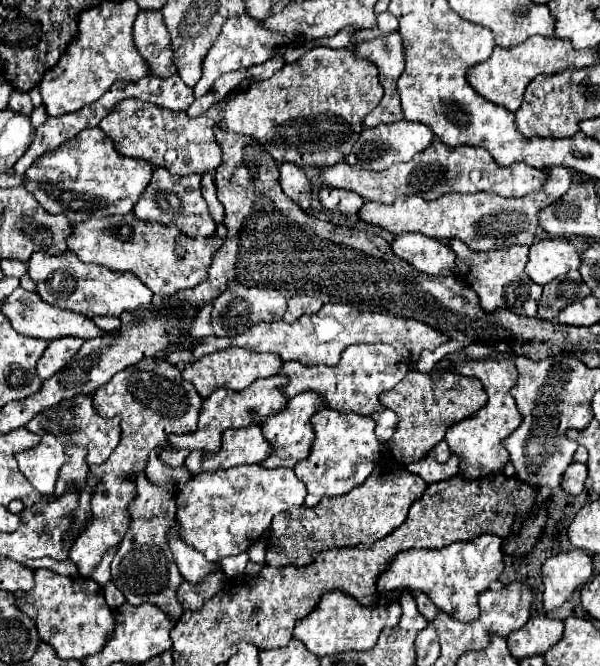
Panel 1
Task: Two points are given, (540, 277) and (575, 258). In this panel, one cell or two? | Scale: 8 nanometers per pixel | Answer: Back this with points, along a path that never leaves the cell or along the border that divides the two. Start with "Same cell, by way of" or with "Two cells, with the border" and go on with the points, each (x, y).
Same cell, by way of (541, 273)

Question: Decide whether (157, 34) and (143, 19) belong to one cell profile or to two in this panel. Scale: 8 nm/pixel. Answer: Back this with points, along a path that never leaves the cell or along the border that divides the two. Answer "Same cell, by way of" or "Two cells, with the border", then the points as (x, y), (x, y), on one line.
Same cell, by way of (144, 36)

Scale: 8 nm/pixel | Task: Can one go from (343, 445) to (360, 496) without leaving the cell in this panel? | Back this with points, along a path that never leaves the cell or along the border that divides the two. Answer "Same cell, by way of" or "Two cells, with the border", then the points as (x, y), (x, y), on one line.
Two cells, with the border (304, 506), (315, 507), (321, 499), (346, 495), (351, 489), (362, 485), (367, 480), (367, 477), (371, 475), (373, 469), (383, 462)

